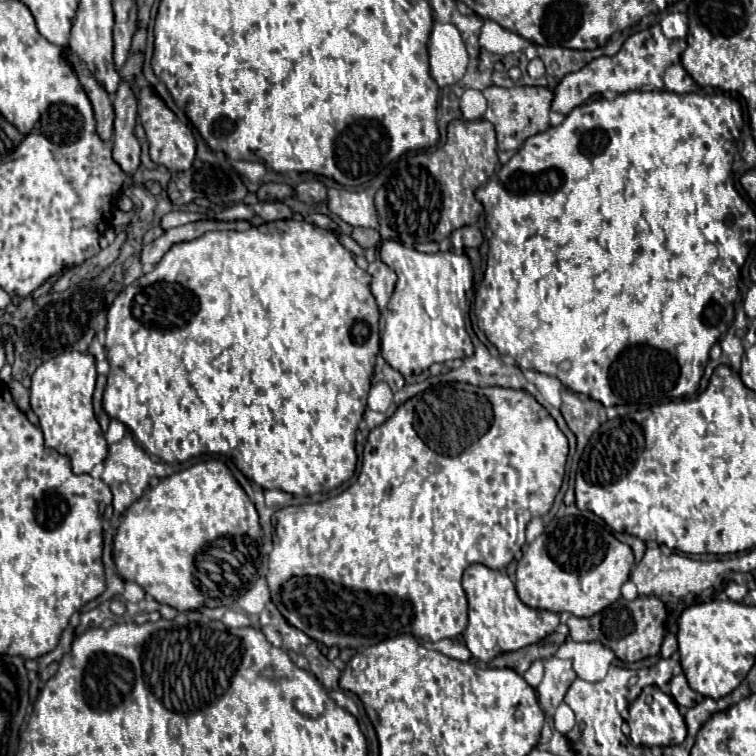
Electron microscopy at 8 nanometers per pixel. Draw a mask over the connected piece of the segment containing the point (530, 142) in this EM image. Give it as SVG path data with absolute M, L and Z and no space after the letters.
M666 90L630 91L614 100L592 100L576 106L566 114L560 126L528 138L522 148L484 184L476 190L476 198L486 210L486 222L490 222L492 238L488 252L488 266L484 280L476 290L474 312L478 328L504 356L512 356L520 368L532 368L542 374L556 376L568 390L586 394L604 406L636 404L650 408L654 404L694 396L698 382L704 374L710 348L732 326L734 300L739 296L740 266L746 261L750 246L744 242L746 216L754 212L742 200L732 180L732 160L738 154L742 109L739 102L728 94L674 94Z

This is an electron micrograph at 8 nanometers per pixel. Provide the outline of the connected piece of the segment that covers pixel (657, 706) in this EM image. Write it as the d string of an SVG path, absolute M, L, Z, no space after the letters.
M648 686L642 690L642 694L630 704L630 739L637 746L672 746L682 744L686 738L686 724L682 714L678 712L678 706L672 696L664 694L656 686Z

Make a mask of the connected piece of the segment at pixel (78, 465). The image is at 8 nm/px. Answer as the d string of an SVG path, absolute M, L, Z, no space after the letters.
M64 352L40 364L32 374L30 404L40 418L44 440L50 448L70 458L74 474L90 472L94 464L102 462L108 454L106 438L92 410L92 394L96 386L96 360L92 354Z

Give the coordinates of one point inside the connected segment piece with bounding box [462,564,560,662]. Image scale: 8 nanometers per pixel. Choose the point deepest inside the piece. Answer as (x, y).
(498, 621)

